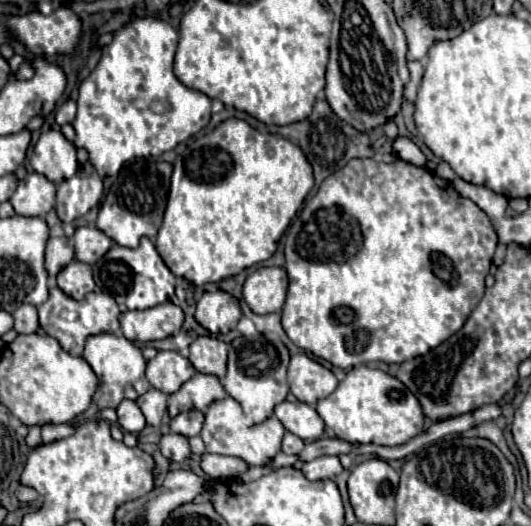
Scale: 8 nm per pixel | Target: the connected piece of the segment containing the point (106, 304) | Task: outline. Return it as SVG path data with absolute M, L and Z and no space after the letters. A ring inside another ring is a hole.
M58 286L50 288L50 296L44 304L38 306L38 316L40 316L40 328L56 338L60 342L60 346L72 354L72 356L80 356L84 350L84 340L92 334L100 334L100 332L110 332L110 334L120 334L120 324L118 324L118 314L120 308L114 302L114 298L110 298L104 292L92 292L88 294L84 300L74 300L70 296L66 296Z

